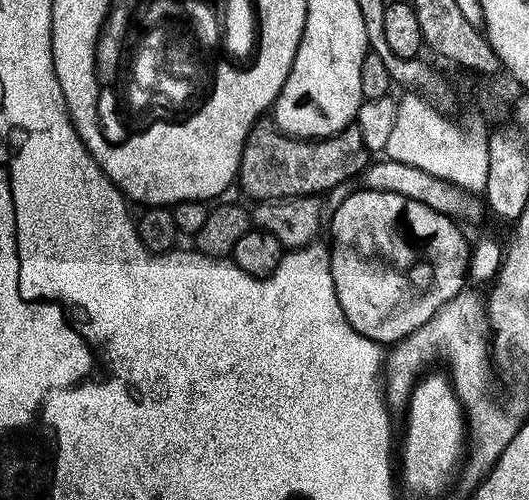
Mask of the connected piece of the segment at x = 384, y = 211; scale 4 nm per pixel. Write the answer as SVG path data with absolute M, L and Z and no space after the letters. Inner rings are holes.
M358 188L356 192L347 194L338 203L337 210L333 213L333 226L329 229L330 235L333 236L333 245L331 244L329 249L331 279L335 283L335 295L339 299L339 307L343 307L343 315L347 319L347 323L351 323L351 327L355 327L355 331L359 331L359 335L377 342L382 347L389 347L404 339L411 331L423 327L423 323L427 323L427 319L431 319L431 315L435 315L435 311L439 311L439 307L443 307L450 299L459 295L466 288L471 245L470 242L465 242L465 237L461 234L460 227L457 226L460 224L446 213L435 211L418 201L411 201L402 193L371 191L363 188Z

